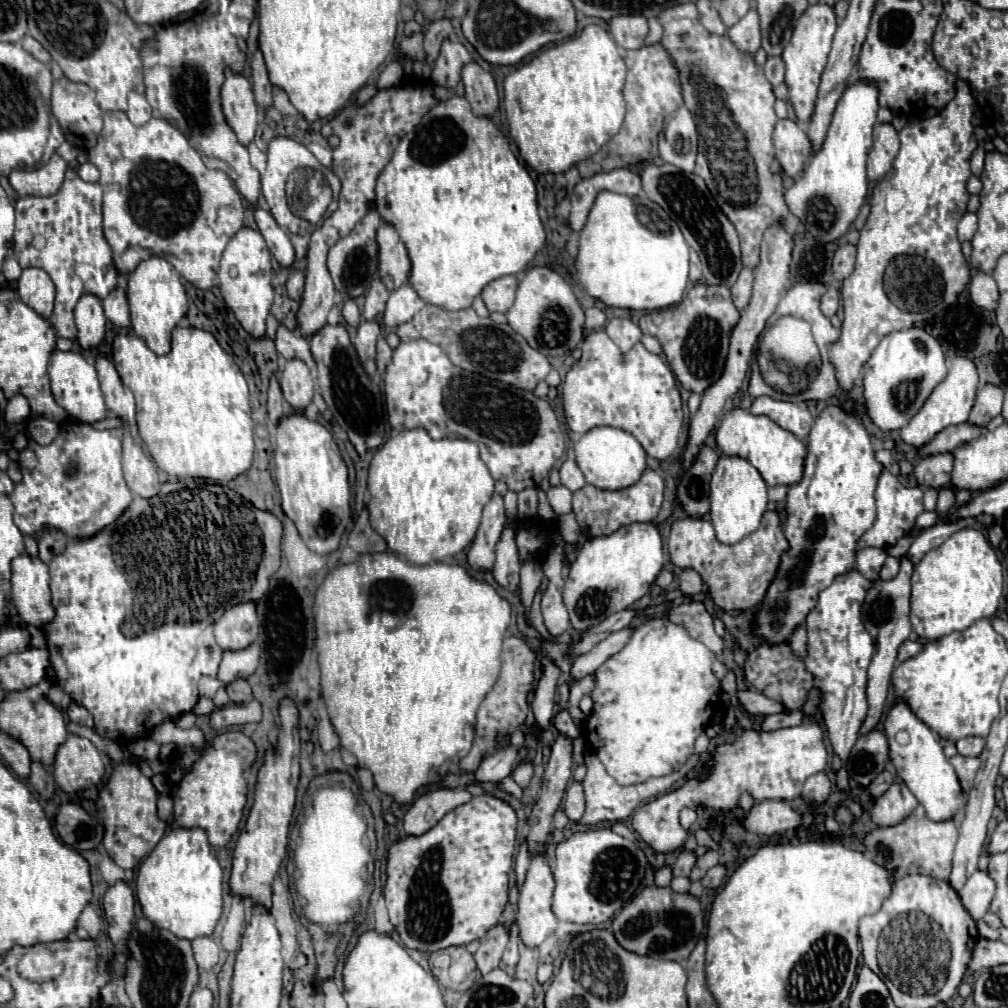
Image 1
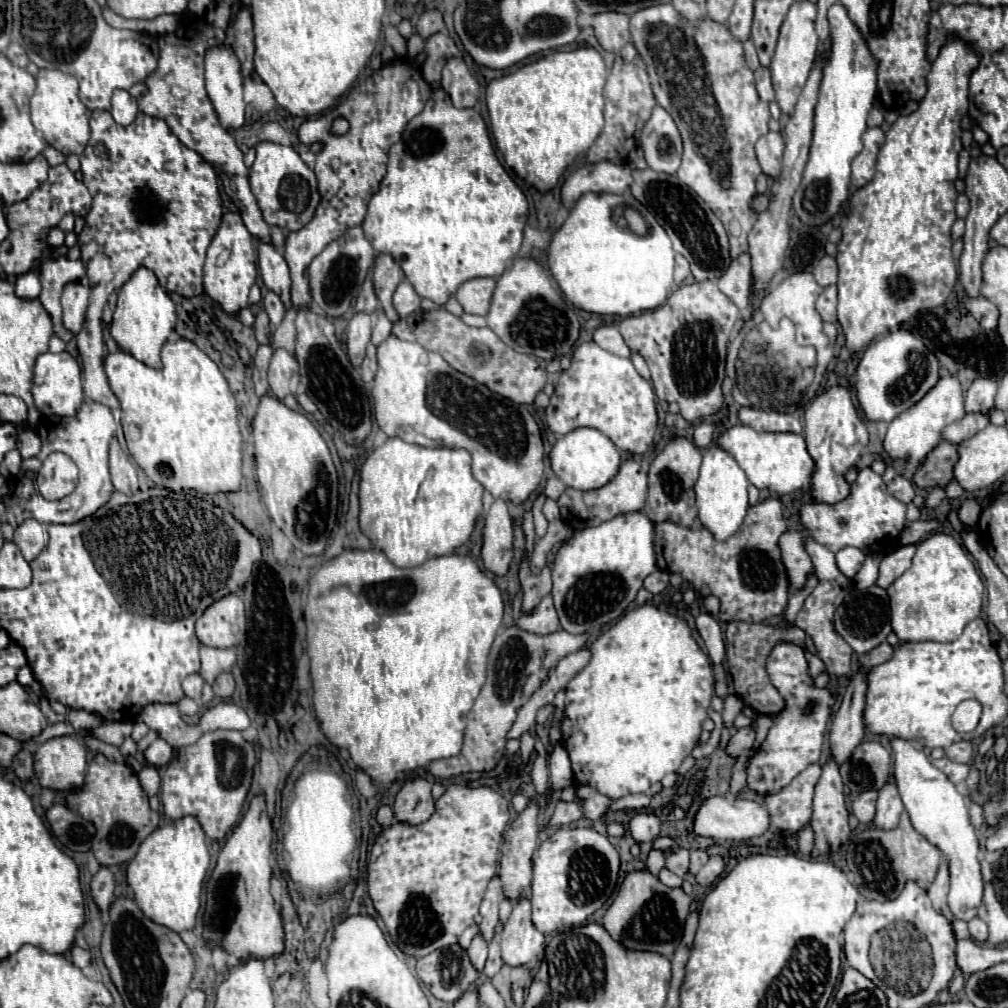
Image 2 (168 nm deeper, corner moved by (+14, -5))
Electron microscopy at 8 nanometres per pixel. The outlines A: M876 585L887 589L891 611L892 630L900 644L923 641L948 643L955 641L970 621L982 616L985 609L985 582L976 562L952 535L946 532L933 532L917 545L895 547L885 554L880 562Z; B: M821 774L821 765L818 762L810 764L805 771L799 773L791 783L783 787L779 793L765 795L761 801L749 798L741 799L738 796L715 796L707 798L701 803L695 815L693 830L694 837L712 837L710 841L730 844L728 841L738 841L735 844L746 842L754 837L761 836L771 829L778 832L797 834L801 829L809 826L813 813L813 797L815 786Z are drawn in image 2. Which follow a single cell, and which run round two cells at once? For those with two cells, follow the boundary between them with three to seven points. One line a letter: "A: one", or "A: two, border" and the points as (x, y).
A: two, border (917, 545), (910, 566), (886, 588)
B: two, border (761, 800), (769, 815), (769, 823), (772, 828)

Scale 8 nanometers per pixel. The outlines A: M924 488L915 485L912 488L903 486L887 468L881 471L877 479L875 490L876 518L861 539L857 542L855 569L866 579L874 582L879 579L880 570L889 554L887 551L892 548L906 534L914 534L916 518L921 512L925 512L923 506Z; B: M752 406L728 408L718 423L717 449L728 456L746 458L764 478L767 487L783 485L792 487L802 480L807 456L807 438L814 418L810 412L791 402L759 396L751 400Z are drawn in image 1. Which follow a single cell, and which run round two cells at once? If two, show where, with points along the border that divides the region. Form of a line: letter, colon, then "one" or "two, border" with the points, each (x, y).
A: two, border (858, 547), (875, 546), (886, 551)
B: two, border (748, 407), (755, 414), (767, 415), (806, 443)

